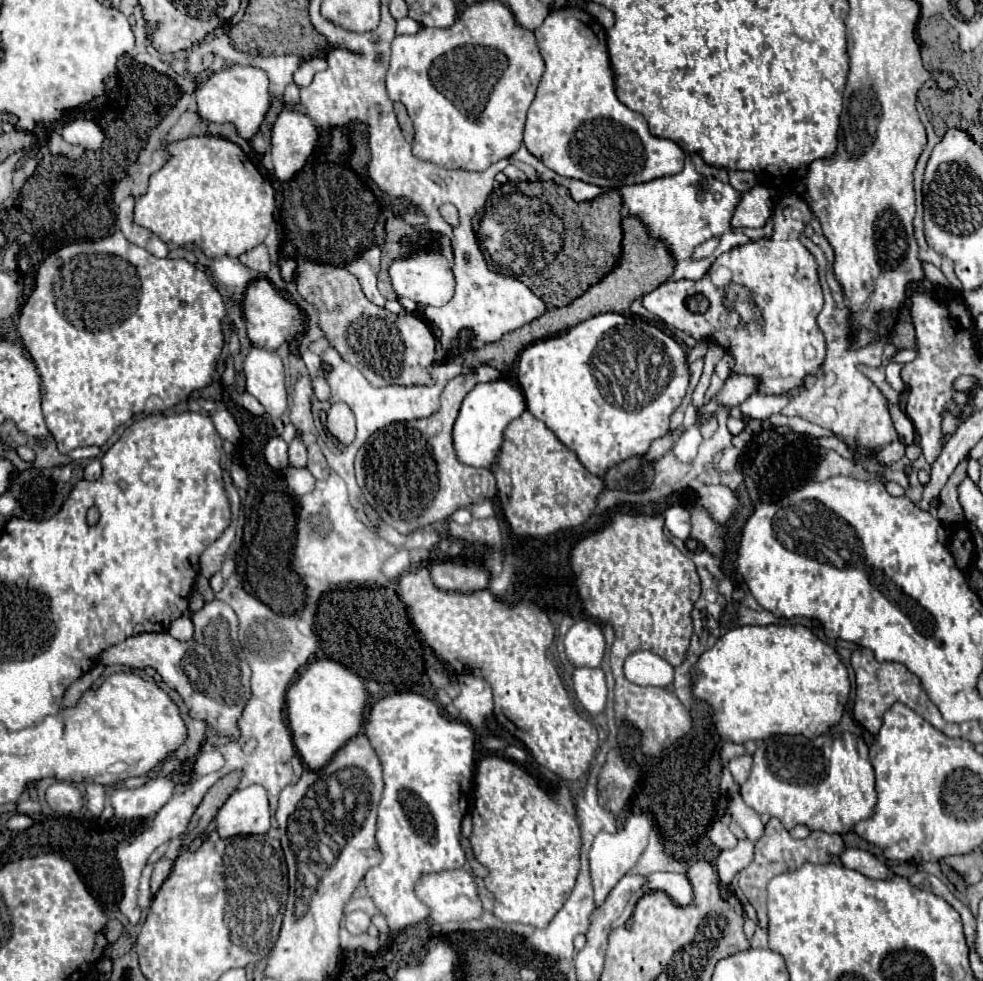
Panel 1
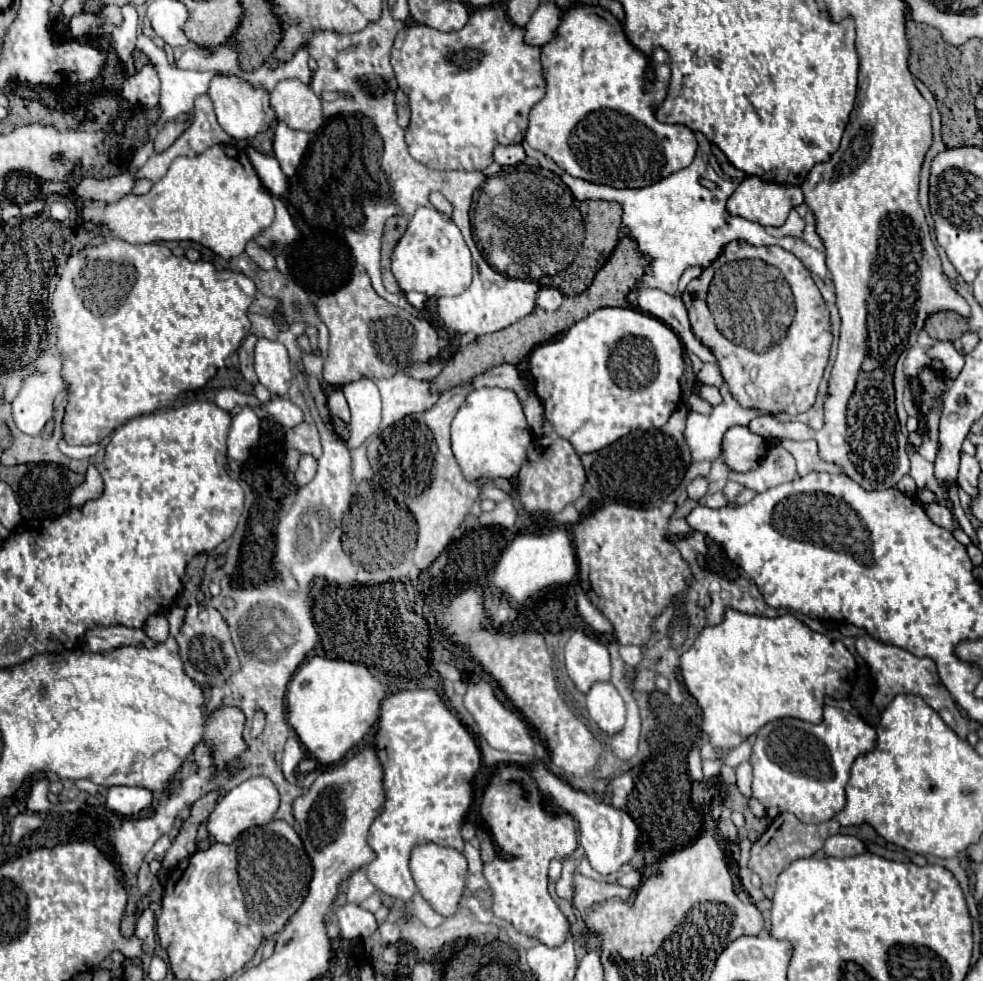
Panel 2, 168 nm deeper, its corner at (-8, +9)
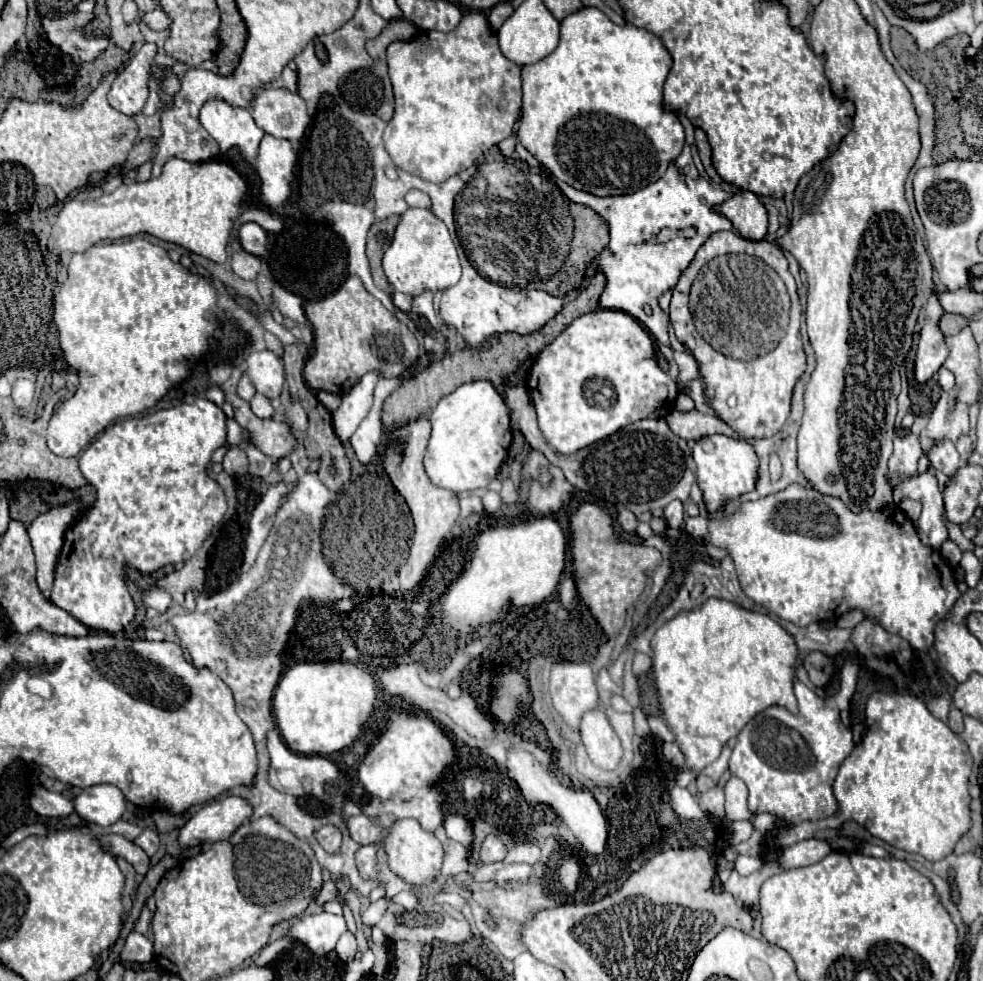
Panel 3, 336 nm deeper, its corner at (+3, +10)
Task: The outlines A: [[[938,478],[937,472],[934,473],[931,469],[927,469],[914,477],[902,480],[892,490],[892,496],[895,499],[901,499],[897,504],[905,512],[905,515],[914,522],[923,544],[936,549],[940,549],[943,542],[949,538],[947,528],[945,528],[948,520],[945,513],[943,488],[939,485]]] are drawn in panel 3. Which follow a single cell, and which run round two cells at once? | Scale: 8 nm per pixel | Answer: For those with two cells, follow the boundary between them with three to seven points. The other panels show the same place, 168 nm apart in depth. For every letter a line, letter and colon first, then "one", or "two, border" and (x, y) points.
A: two, border (900, 498), (915, 498), (921, 504), (921, 510), (915, 523)

